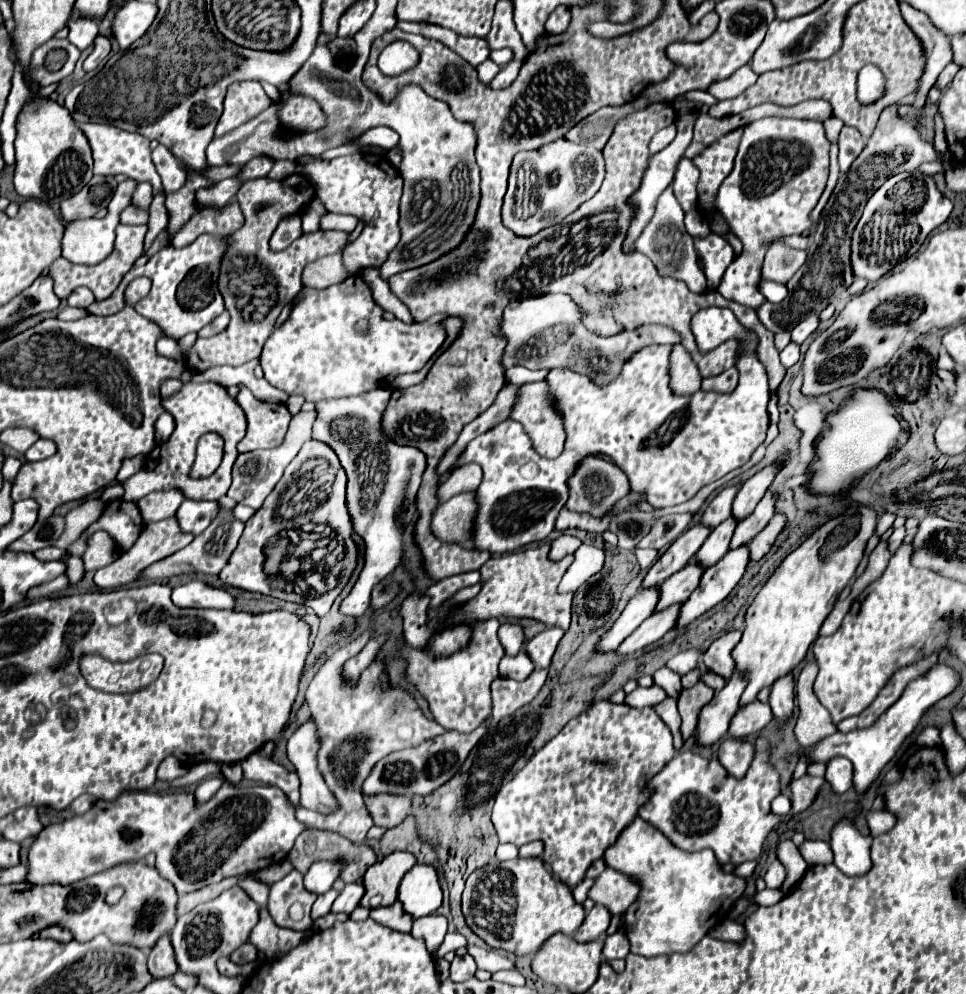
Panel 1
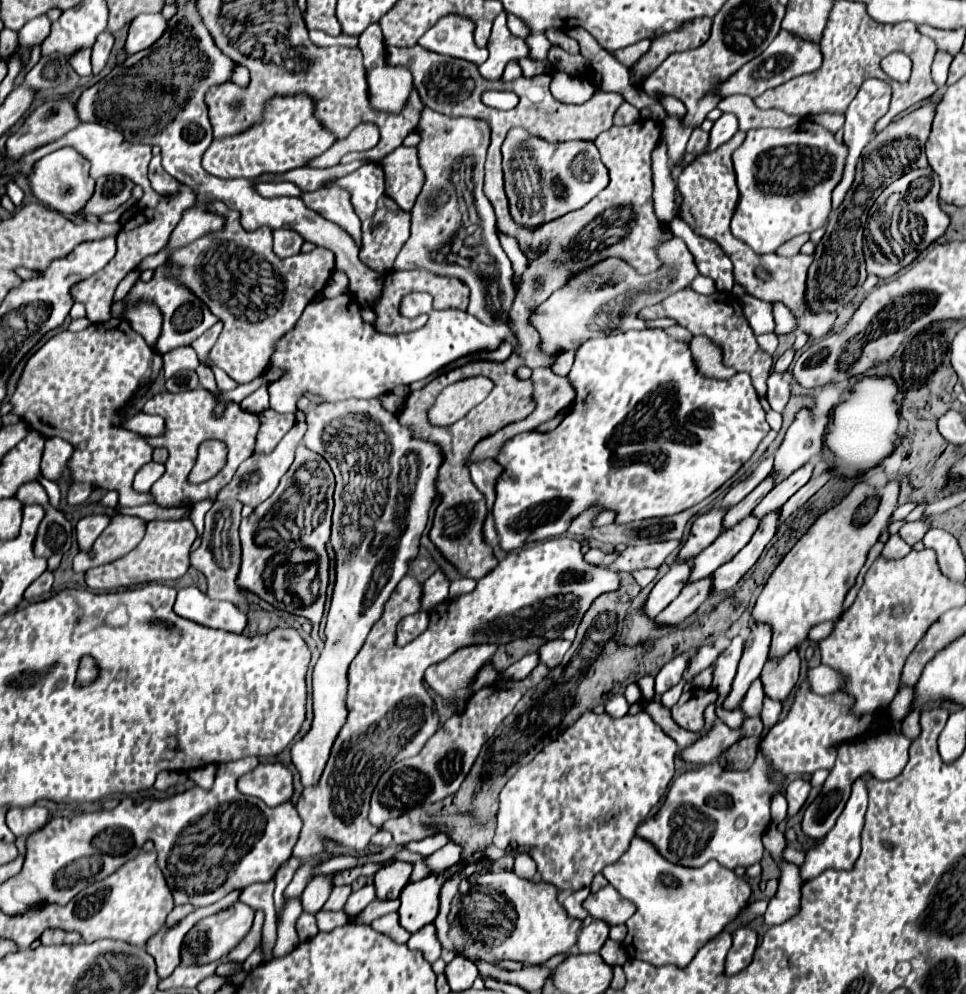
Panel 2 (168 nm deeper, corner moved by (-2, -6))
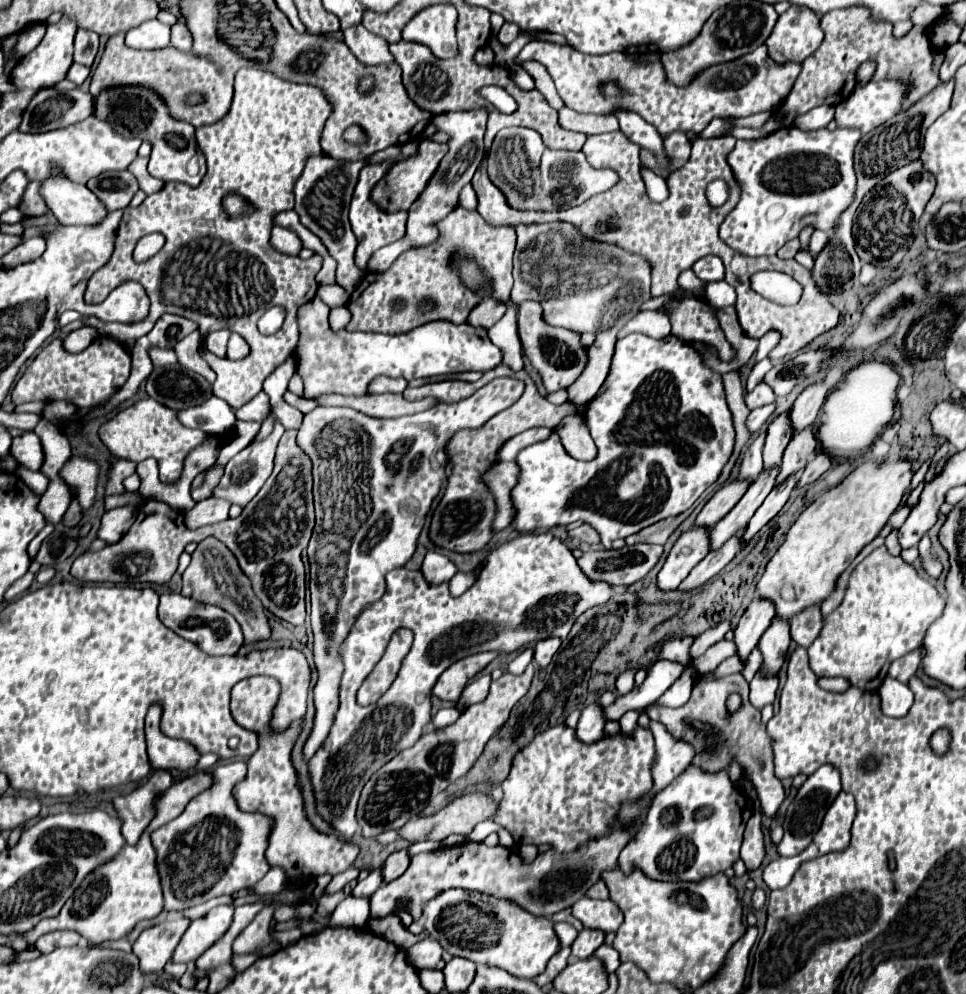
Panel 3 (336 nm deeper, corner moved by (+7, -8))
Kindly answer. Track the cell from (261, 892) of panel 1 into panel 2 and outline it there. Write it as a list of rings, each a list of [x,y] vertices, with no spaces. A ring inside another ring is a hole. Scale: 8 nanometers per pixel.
[[[233,890],[229,892],[221,902],[211,904],[207,908],[199,908],[197,912],[189,914],[187,918],[183,918],[179,924],[175,924],[173,928],[163,928],[159,934],[155,934],[155,938],[151,938],[151,942],[147,942],[147,952],[155,958],[157,962],[157,974],[159,978],[167,978],[173,974],[173,970],[179,966],[179,950],[181,950],[181,942],[183,936],[193,928],[193,924],[205,916],[211,916],[223,908],[233,906],[235,902],[239,902],[241,890]]]

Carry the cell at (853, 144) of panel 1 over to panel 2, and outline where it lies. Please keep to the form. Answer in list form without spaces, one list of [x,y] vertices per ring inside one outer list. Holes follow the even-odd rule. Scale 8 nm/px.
[[[867,78],[861,84],[861,88],[859,88],[857,96],[853,98],[853,102],[849,104],[845,113],[845,126],[843,126],[843,140],[845,140],[845,146],[849,148],[849,154],[847,154],[847,166],[845,166],[843,178],[841,178],[841,182],[835,186],[835,190],[832,192],[832,211],[839,206],[839,202],[845,196],[845,190],[851,186],[853,174],[855,174],[855,164],[857,164],[857,160],[861,156],[861,150],[871,140],[873,126],[889,110],[889,102],[891,102],[891,86],[887,82],[883,82],[883,80],[879,80],[879,78]]]

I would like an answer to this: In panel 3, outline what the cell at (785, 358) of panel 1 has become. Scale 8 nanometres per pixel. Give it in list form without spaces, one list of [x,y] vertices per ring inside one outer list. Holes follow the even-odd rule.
[[[768,404],[768,406],[762,406],[758,410],[752,410],[750,416],[746,418],[746,428],[750,434],[758,434],[760,428],[768,422],[768,418],[772,416],[774,412],[774,404]]]

